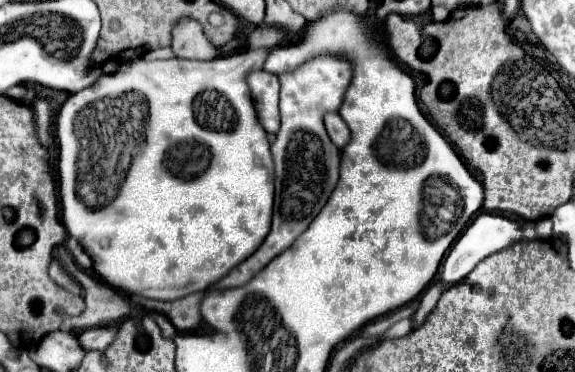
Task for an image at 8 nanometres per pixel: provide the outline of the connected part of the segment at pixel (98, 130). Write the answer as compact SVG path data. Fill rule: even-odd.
M259 48L259 50L247 50L247 52L241 52L241 54L233 54L233 56L225 56L225 58L215 58L215 60L209 60L209 62L199 62L199 60L181 60L181 58L171 58L171 60L153 60L153 62L147 62L143 58L137 58L137 60L131 60L131 62L123 62L121 70L117 70L115 74L103 74L93 86L77 92L77 94L71 94L67 98L67 102L63 104L63 112L59 112L57 116L57 138L59 138L59 192L61 192L61 206L63 206L63 224L69 232L69 236L77 238L81 242L81 246L85 248L85 252L93 258L93 268L95 272L105 278L111 286L117 286L117 288L123 288L131 294L139 294L139 296L147 296L147 298L153 298L153 300L177 300L177 298L183 298L191 292L203 292L207 288L211 288L215 282L219 282L231 268L235 268L237 264L241 264L243 260L247 260L247 256L251 256L251 252L255 252L255 248L259 248L259 244L265 240L265 236L269 234L269 228L271 228L271 210L273 210L273 158L271 158L271 152L269 152L269 140L267 140L267 134L263 130L263 126L259 124L259 118L257 118L257 112L255 112L255 106L253 106L253 100L251 100L251 90L249 90L249 84L247 84L247 76L253 72L253 70L261 70L263 68L263 62L267 58L267 50L265 48Z

